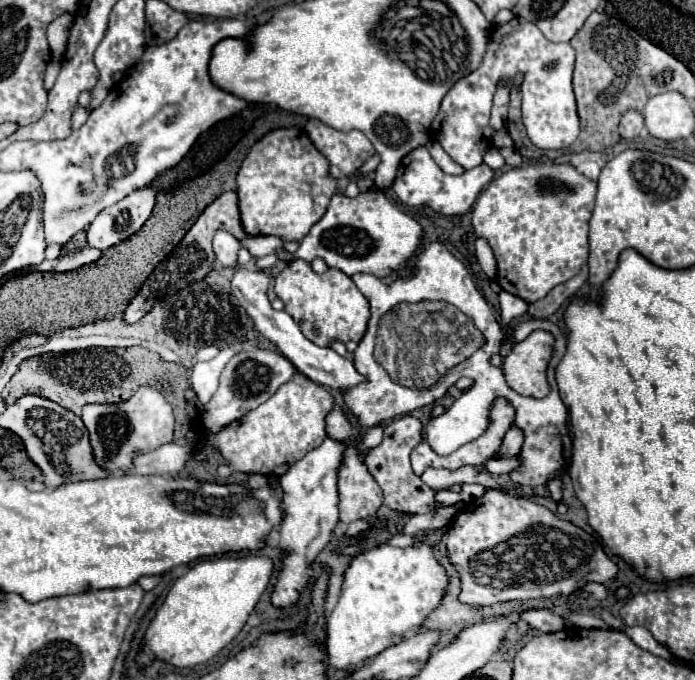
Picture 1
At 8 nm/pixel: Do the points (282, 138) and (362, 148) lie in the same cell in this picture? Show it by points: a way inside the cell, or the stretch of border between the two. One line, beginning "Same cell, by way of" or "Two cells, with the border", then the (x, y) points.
Two cells, with the border (303, 129), (316, 146), (316, 149), (326, 156), (326, 159), (330, 162), (329, 174), (337, 180)

